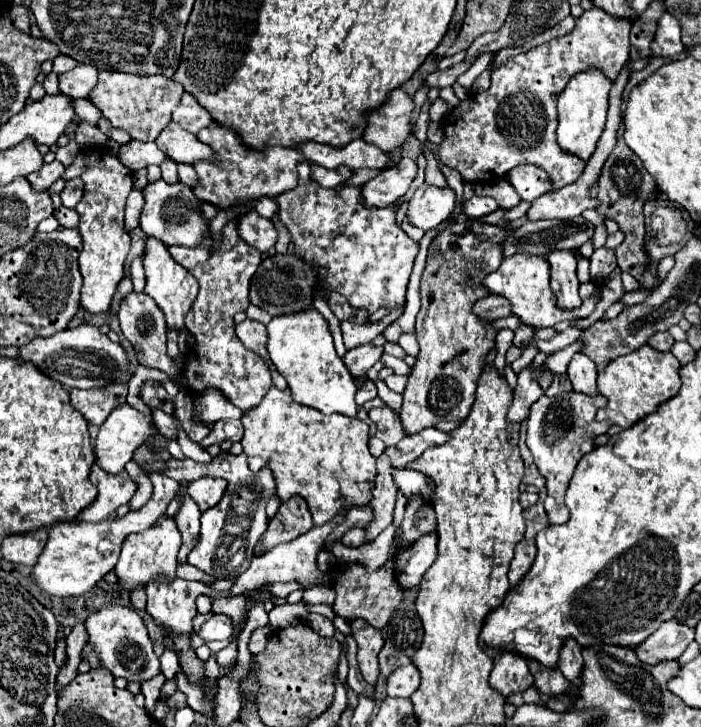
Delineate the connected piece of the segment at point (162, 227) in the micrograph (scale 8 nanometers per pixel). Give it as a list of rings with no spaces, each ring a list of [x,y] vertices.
[[[159,179],[155,183],[149,183],[145,187],[145,207],[143,207],[143,213],[141,213],[141,219],[139,219],[139,227],[149,237],[159,239],[167,247],[171,247],[171,245],[195,247],[195,245],[203,243],[203,239],[209,233],[207,231],[209,221],[203,217],[201,201],[195,197],[193,189],[183,185],[183,183],[169,185],[163,179]]]

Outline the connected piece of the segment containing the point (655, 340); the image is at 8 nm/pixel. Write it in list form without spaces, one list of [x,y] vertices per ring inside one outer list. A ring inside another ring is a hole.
[[[659,331],[659,333],[655,333],[647,343],[653,347],[653,349],[657,349],[657,351],[669,351],[671,349],[671,345],[673,345],[673,337],[667,333],[667,331]]]

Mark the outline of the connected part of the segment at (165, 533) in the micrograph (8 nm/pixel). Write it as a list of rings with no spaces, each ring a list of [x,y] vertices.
[[[163,513],[149,529],[141,531],[141,533],[131,533],[123,541],[121,557],[119,557],[117,565],[115,565],[119,587],[123,591],[133,591],[137,585],[147,585],[147,581],[151,581],[159,573],[167,575],[167,579],[175,577],[179,547],[181,547],[181,533],[177,529],[175,519],[171,515],[167,515],[167,513]]]

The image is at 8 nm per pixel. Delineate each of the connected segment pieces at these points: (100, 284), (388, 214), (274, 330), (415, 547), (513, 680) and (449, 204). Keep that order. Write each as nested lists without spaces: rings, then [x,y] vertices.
[[[105,149],[89,151],[89,167],[83,173],[85,195],[77,203],[79,231],[83,237],[83,251],[79,255],[79,269],[83,275],[81,287],[81,307],[91,313],[105,313],[111,305],[117,283],[123,277],[123,265],[131,247],[131,237],[125,231],[125,199],[133,189],[131,169],[127,169],[117,157],[109,155]]]
[[[307,161],[299,163],[297,169],[299,169],[297,187],[285,191],[275,199],[279,205],[279,219],[289,229],[291,241],[295,243],[295,255],[307,265],[317,267],[319,283],[341,293],[355,309],[365,309],[369,313],[381,307],[385,307],[387,311],[405,309],[407,285],[409,285],[415,257],[419,253],[419,241],[413,241],[397,223],[397,205],[367,207],[359,191],[361,187],[337,185],[325,189],[315,179],[311,179],[313,169],[311,165],[307,165]]]
[[[315,307],[273,317],[267,325],[267,333],[269,357],[275,363],[277,371],[285,377],[297,403],[319,409],[324,415],[338,412],[349,417],[357,417],[357,381],[351,377],[341,357],[337,355],[329,325]]]
[[[437,531],[423,535],[419,541],[411,545],[409,551],[395,555],[395,571],[399,583],[409,589],[421,583],[421,577],[437,559]]]
[[[501,651],[495,659],[489,683],[503,695],[525,691],[533,685],[533,675],[527,667],[527,661],[517,651]]]
[[[423,183],[409,201],[407,217],[423,231],[447,221],[455,209],[455,191],[451,187],[435,187]]]

